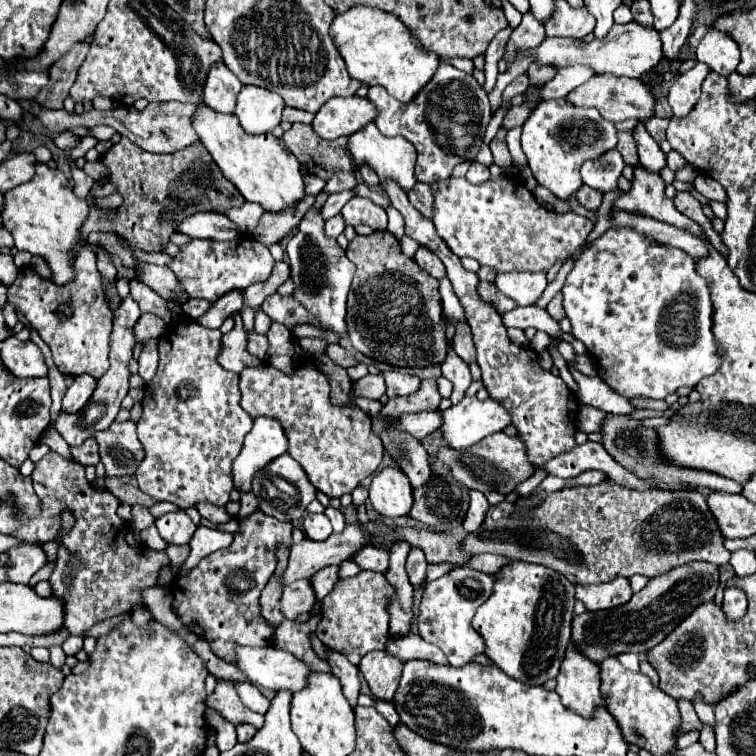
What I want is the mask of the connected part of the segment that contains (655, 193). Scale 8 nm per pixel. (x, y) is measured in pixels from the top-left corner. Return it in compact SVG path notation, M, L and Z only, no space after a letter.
M636 166L634 178L632 178L632 188L630 192L622 194L616 202L614 208L620 210L630 210L630 212L640 212L650 218L658 218L666 224L672 224L682 230L694 232L694 236L702 236L706 244L710 244L708 236L704 234L704 228L690 220L688 216L682 216L682 212L676 210L674 202L664 196L664 180L660 174L646 172L642 166Z

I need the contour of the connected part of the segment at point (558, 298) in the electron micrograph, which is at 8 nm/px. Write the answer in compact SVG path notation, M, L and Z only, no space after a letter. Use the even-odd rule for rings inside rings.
M561 292L556 294L554 298L552 298L552 302L548 304L548 308L546 308L548 312L550 312L550 316L554 318L554 320L562 320L562 318L566 318L566 312L564 312L563 308L563 295Z

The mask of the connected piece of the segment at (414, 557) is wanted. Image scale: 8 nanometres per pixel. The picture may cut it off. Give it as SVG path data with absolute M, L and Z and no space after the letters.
M420 548L410 550L408 560L406 560L406 572L408 572L414 588L418 588L422 584L422 580L426 578L426 558L424 558L424 552Z

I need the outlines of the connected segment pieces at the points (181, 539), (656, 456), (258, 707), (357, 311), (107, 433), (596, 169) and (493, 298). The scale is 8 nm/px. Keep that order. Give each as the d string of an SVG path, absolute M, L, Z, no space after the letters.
M178 510L160 516L156 520L156 528L168 544L188 544L196 530L196 524L190 520L190 516L184 510Z
M610 414L606 420L604 420L604 426L602 426L602 434L604 434L604 448L630 472L634 472L636 476L640 478L646 478L646 480L654 480L660 488L664 490L676 490L678 484L690 484L692 488L696 486L702 486L702 488L712 488L712 490L722 490L722 492L730 492L730 494L740 494L742 492L742 484L738 482L732 482L732 480L726 480L722 476L714 476L710 472L696 472L696 470L688 470L688 468L678 468L678 466L672 466L672 464L666 464L662 462L662 456L658 452L658 438L654 436L654 428L644 428L638 420L634 418L626 418L626 416L614 416Z
M234 682L234 686L236 686L236 692L238 692L240 700L244 702L244 706L248 706L250 710L260 712L260 714L268 712L270 700L264 698L262 692L254 684L250 684L250 682Z
M374 232L370 236L356 236L348 248L346 256L356 264L356 276L352 280L352 288L348 294L348 330L352 346L362 352L364 356L388 362L400 368L412 366L428 366L434 362L444 362L448 340L446 340L446 326L442 322L442 302L438 292L438 280L424 272L414 258L406 256L400 250L398 240L390 232Z
M114 422L108 430L96 432L100 444L100 458L110 478L130 478L136 474L138 464L144 460L144 448L136 436L134 422Z
M616 148L614 152L606 152L606 156L598 156L598 160L586 160L586 164L580 168L580 174L588 186L600 192L610 192L618 186L616 182L622 174L622 168L624 160Z
M480 282L480 284L478 284L478 296L480 296L480 300L492 304L500 314L504 314L504 312L508 312L508 310L512 310L512 308L516 306L514 300L506 298L506 296L504 296L494 284L490 284L490 282Z

